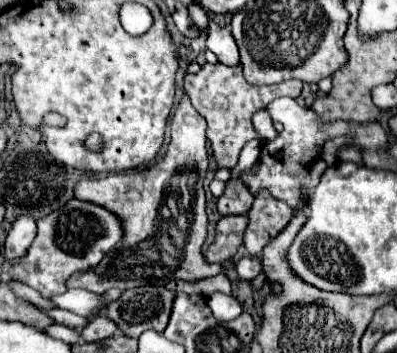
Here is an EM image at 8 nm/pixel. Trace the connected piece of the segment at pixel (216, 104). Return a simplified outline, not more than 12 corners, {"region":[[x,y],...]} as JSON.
{"region":[[205,63],[185,93],[207,121],[217,167],[259,139],[251,115],[303,83],[259,87],[239,65]]}

